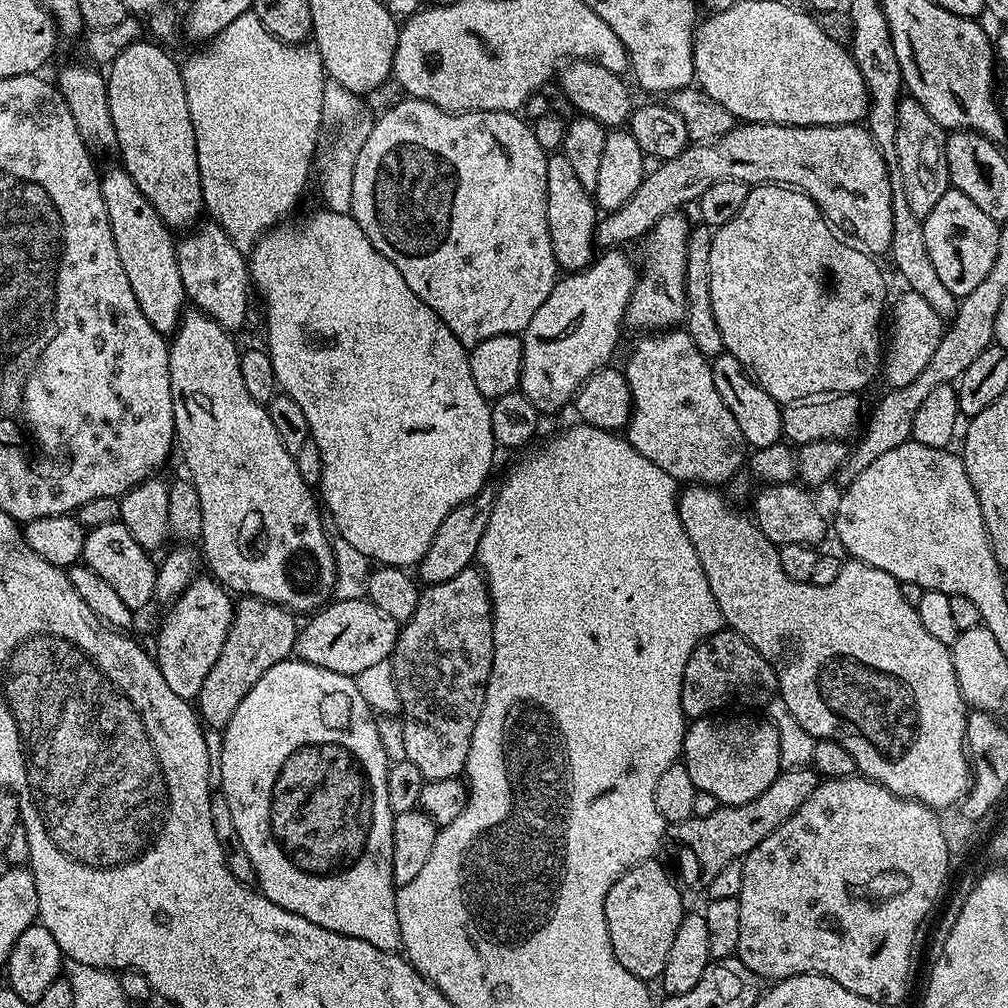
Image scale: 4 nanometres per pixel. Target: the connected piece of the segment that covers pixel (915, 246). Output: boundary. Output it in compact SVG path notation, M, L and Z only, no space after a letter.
M899 170L889 171L890 186L892 187L892 221L894 230L890 238L888 252L900 271L900 276L905 280L907 287L914 294L922 294L930 306L934 306L936 313L948 318L955 313L958 307L958 298L950 290L946 290L942 278L938 278L938 270L934 270L934 262L930 262L930 254L926 250L926 238L924 237L924 221L910 210L906 203L906 194L902 194L902 174Z

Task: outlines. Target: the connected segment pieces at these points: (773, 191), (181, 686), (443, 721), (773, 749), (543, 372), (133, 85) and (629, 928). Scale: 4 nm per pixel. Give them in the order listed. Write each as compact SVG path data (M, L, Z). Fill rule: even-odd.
M771 182L767 184L757 184L749 191L745 204L742 206L742 210L738 210L738 214L734 214L734 218L730 218L730 222L726 222L720 228L715 229L712 233L712 245L710 246L710 302L714 306L714 318L718 322L718 330L722 330L722 342L724 343L724 350L727 355L738 358L738 362L744 365L745 369L754 377L756 383L761 384L766 390L766 394L770 394L774 399L779 400L781 405L789 404L791 400L797 400L798 398L810 398L811 396L817 396L818 394L826 394L831 392L833 394L856 394L864 388L872 380L872 375L877 375L878 369L882 364L882 336L880 340L880 315L885 315L886 306L884 310L884 276L880 273L880 268L875 259L869 256L863 248L849 242L847 239L841 238L834 231L831 224L828 223L823 212L813 202L811 196L807 196L805 192L799 191L791 186L785 186L783 184L773 184Z
M204 574L193 580L165 612L168 613L165 614L164 621L160 624L160 633L156 636L154 659L162 670L162 678L166 678L166 686L170 686L170 690L174 690L174 694L178 694L183 700L191 701L199 697L202 682L206 682L206 674L210 674L210 666L214 666L214 662L218 662L218 654L222 654L222 642L226 642L226 634L232 625L234 600L219 580Z
M473 566L462 570L462 574L454 574L450 582L441 584L429 584L420 593L420 601L414 610L414 614L403 621L400 628L400 637L396 639L396 645L390 657L392 665L392 677L396 679L396 699L399 711L404 711L404 752L403 755L424 776L425 781L455 780L463 773L468 755L470 754L470 742L474 738L474 726L478 726L478 718L482 714L482 706L486 698L486 686L492 673L492 659L494 658L494 630L492 629L492 599L488 593L488 581L479 567Z
M701 718L687 725L684 733L682 763L690 774L690 782L695 791L714 794L714 798L718 798L724 806L745 804L765 792L770 782L774 782L774 778L782 771L778 754L778 730L775 723L764 718L761 720L720 719L724 718Z
M608 250L597 255L587 268L571 274L564 274L557 279L556 285L550 290L546 302L538 306L534 318L524 328L522 339L524 341L524 358L520 371L519 391L530 398L537 408L560 408L564 403L571 401L579 392L581 384L592 373L609 363L608 360L616 352L616 343L620 340L620 327L625 327L624 315L628 309L630 298L634 294L637 265L632 265L632 260L624 250Z
M141 38L136 43L126 46L126 50L122 50L118 58L112 60L106 72L110 118L114 122L116 135L115 147L120 148L120 156L124 159L124 171L130 174L130 178L134 178L134 186L142 190L144 197L151 202L169 229L188 230L201 219L205 206L198 170L194 126L190 122L190 106L186 102L184 73L181 65L175 64L159 48L159 43L147 44L146 40Z
M659 859L644 860L633 868L623 872L610 886L610 894L606 894L606 926L610 930L610 946L614 946L614 954L630 974L645 982L663 977L666 957L670 955L670 946L674 943L674 934L678 934L678 926L686 915L684 900L680 897L681 889L672 885L668 872L659 864Z

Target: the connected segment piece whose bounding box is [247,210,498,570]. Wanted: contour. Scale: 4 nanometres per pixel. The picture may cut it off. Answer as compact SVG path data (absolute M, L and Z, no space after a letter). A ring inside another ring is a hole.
M321 211L306 217L297 228L288 224L289 222L271 228L261 236L247 257L255 291L260 291L260 296L264 299L264 316L268 319L266 351L270 362L274 362L277 385L302 408L309 424L310 439L322 454L322 478L318 492L322 497L323 507L327 511L329 508L336 519L335 531L369 562L408 570L411 569L411 564L412 567L419 565L420 559L428 552L430 542L434 534L438 534L438 526L442 526L446 514L460 508L466 501L473 500L489 483L492 459L498 453L494 426L490 426L492 406L482 390L474 386L474 374L470 374L468 361L469 349L453 334L450 326L442 322L439 314L426 306L426 302L422 302L422 298L418 298L418 294L414 294L410 286L406 286L406 278L402 278L398 266L394 266L390 258L386 258L375 248L351 214Z

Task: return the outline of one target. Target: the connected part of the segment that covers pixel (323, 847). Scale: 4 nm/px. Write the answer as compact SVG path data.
M289 658L270 666L258 682L242 698L238 710L234 710L234 718L222 729L223 744L221 746L221 766L219 791L226 798L226 806L230 806L230 814L234 817L234 830L238 830L238 838L242 838L242 846L246 846L246 854L250 854L250 862L254 866L256 884L270 902L314 922L331 932L337 932L350 938L358 938L362 942L370 942L383 952L399 953L403 949L402 930L398 926L398 910L396 909L396 893L398 885L392 877L392 859L394 858L394 813L388 797L388 765L390 757L384 749L384 740L380 737L380 728L376 725L377 717L373 709L368 707L366 698L358 690L355 679L343 676L334 670L326 670L322 666L307 664L299 658Z

